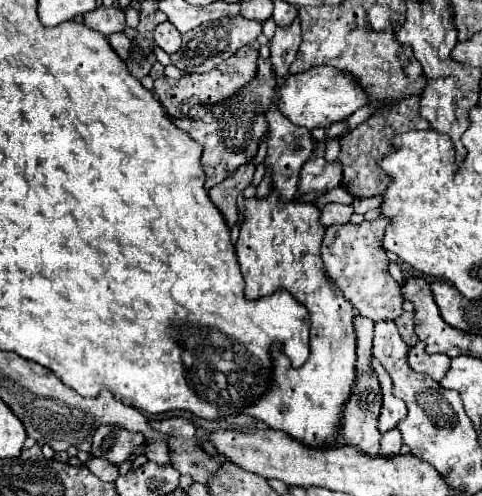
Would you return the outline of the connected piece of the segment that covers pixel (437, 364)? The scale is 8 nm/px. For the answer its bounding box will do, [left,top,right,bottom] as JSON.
[407,342,451,382]

